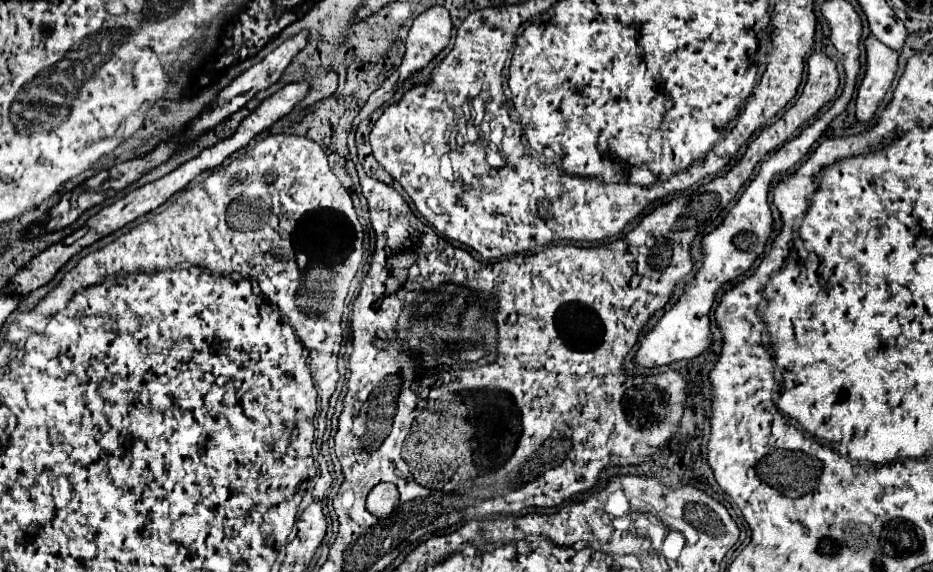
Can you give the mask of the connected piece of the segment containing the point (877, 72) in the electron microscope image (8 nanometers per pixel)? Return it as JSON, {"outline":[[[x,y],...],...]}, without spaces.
{"outline":[[[872,34],[864,40],[864,46],[866,46],[866,72],[860,82],[856,98],[856,118],[860,122],[868,122],[874,116],[898,68],[898,52],[876,40]]]}

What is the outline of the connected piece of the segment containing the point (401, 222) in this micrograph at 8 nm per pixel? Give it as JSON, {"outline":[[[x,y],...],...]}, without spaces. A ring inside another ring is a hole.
{"outline":[[[356,162],[356,170],[358,170],[358,178],[360,178],[360,186],[362,186],[362,194],[368,200],[368,208],[370,208],[370,222],[372,228],[376,232],[376,246],[378,248],[414,248],[416,252],[416,232],[422,230],[422,222],[412,214],[410,206],[406,204],[406,200],[388,184],[382,184],[370,176],[366,176],[366,172],[362,170],[362,166]]]}

